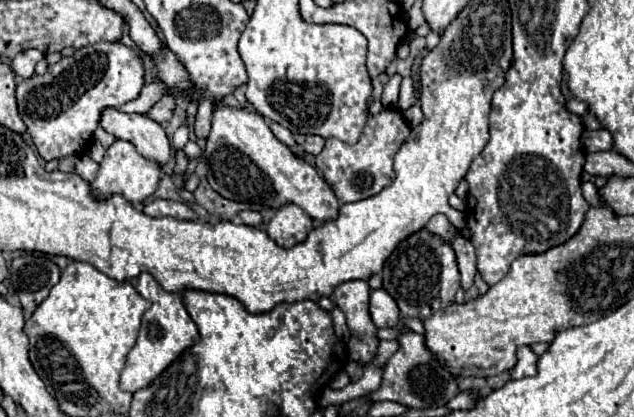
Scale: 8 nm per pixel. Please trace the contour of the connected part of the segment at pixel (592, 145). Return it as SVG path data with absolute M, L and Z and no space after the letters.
M585 130L581 134L581 144L587 152L599 152L599 150L611 150L613 138L607 130Z

